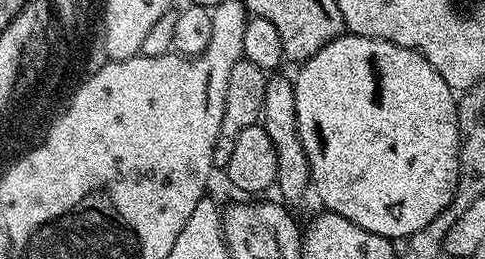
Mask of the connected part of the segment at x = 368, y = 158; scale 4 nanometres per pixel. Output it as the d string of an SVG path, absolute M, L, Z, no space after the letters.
M343 32L339 38L324 44L316 56L312 56L307 62L301 63L297 67L298 75L293 75L294 95L296 96L296 120L298 121L298 135L304 144L304 152L308 156L310 165L310 181L313 193L318 193L318 198L323 202L325 209L331 214L344 216L344 220L352 220L360 228L368 232L376 232L380 236L391 240L406 240L411 234L419 232L430 220L443 212L450 201L453 200L457 188L458 174L458 122L455 91L450 89L416 51L408 48L400 48L391 42L385 42L379 38L365 38L359 34Z

